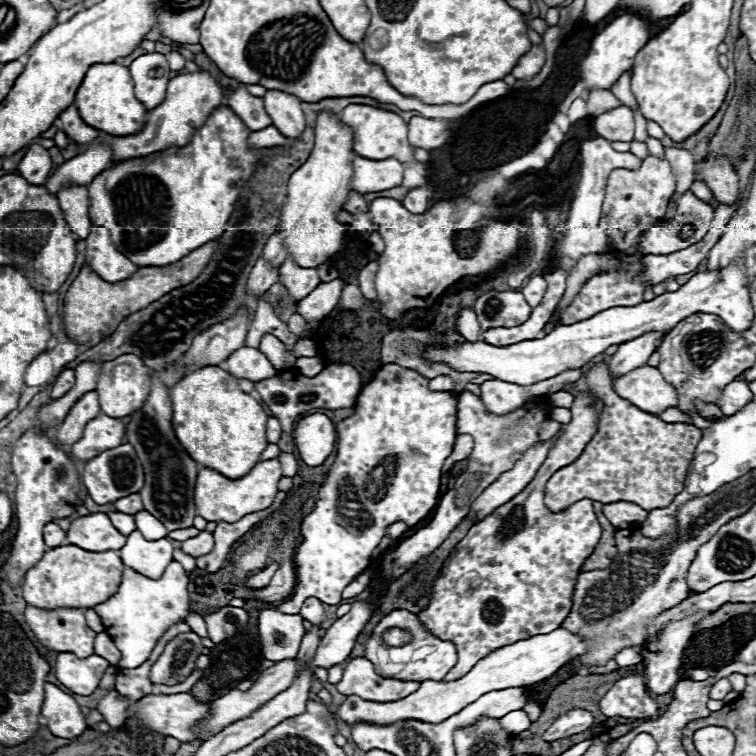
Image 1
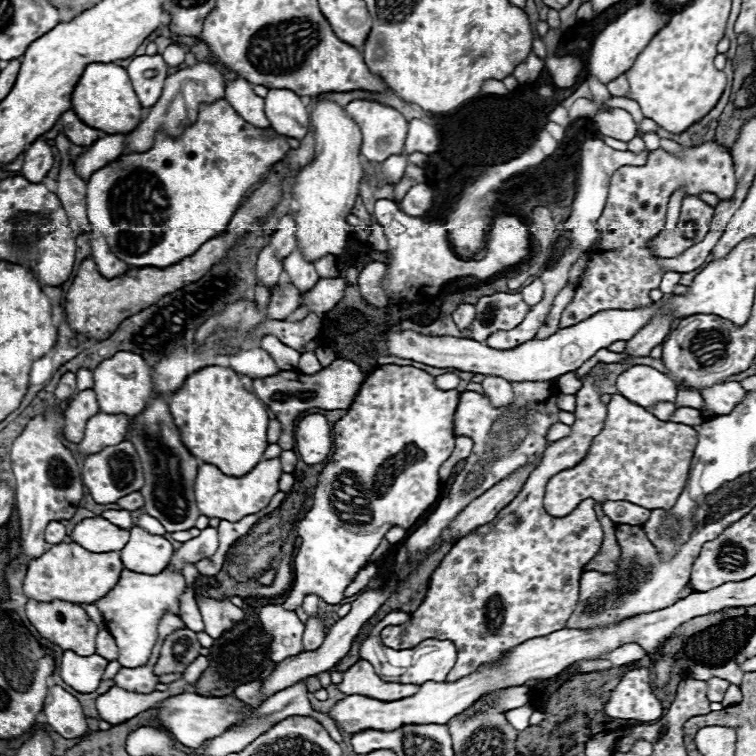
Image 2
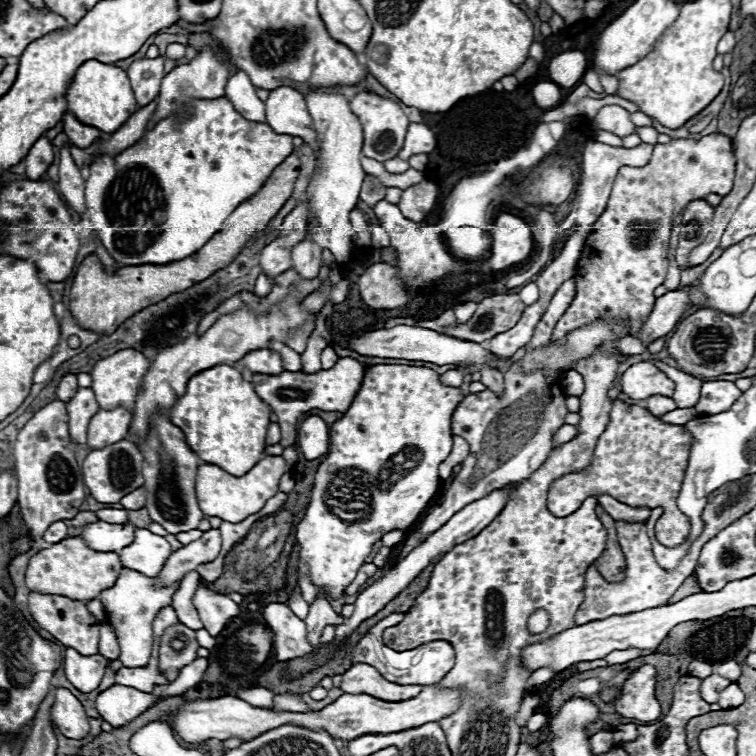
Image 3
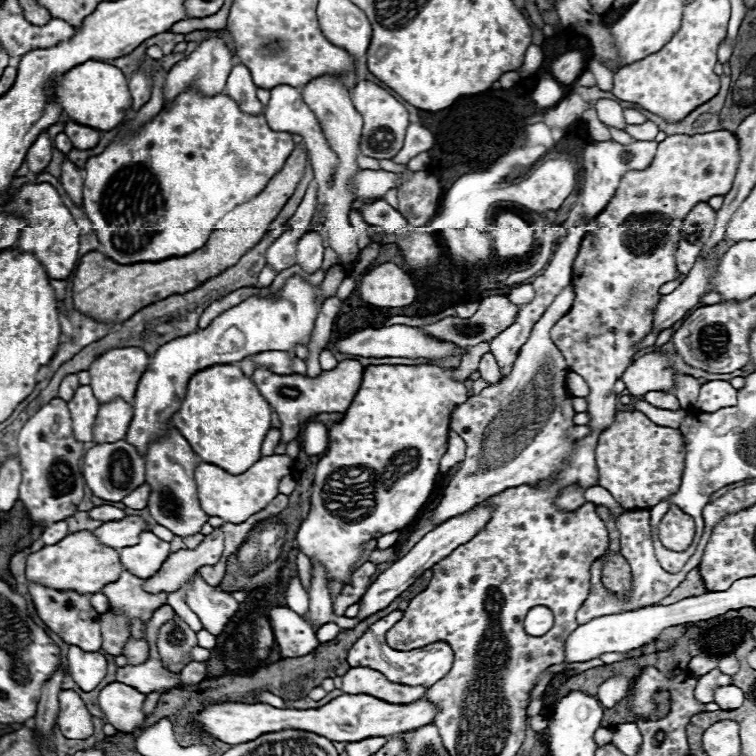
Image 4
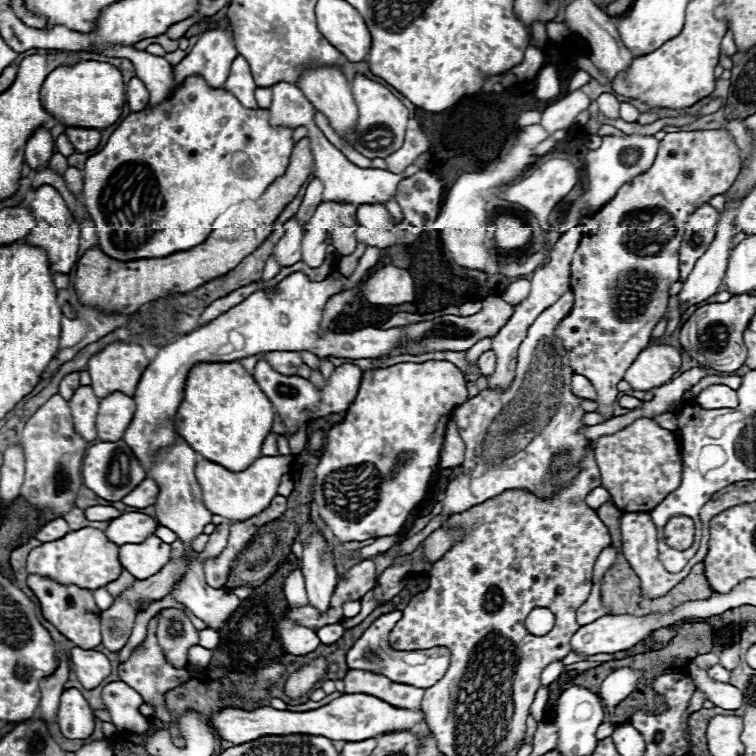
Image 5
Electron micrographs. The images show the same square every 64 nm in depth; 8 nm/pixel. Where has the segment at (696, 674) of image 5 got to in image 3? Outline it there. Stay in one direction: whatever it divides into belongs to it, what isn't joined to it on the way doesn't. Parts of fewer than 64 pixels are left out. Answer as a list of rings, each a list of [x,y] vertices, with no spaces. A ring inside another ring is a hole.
[[[730,684],[728,688],[724,688],[720,692],[720,698],[718,698],[718,704],[726,710],[726,708],[736,708],[744,702],[744,694],[740,692],[740,688],[736,684]]]

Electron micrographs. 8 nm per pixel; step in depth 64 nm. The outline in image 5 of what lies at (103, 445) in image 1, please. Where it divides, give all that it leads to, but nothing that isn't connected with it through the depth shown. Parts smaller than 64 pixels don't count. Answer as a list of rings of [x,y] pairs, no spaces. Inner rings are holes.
[[[112,392],[110,396],[100,400],[98,410],[98,438],[102,442],[116,442],[126,432],[130,420],[134,418],[134,398],[122,392]]]

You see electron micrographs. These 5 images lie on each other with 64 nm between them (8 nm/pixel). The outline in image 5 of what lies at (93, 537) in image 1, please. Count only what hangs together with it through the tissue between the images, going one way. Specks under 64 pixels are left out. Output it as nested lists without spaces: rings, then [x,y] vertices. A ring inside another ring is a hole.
[[[128,512],[110,522],[106,528],[106,536],[114,544],[138,544],[148,536],[154,536],[158,522],[142,512]]]

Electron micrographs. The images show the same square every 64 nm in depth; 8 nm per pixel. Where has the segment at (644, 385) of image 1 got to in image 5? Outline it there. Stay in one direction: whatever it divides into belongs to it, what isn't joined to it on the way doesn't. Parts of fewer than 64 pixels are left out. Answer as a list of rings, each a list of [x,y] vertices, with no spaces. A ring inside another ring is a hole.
[[[650,344],[638,354],[624,380],[628,380],[634,390],[652,390],[670,382],[680,370],[680,364],[682,354],[678,348],[670,344]]]

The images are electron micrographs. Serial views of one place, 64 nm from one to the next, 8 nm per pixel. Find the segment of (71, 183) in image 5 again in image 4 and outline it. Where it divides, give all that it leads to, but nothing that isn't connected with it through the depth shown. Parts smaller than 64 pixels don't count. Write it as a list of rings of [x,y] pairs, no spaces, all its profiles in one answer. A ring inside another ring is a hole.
[[[64,160],[62,164],[62,186],[66,188],[68,196],[74,200],[74,204],[82,204],[82,186],[84,186],[84,178],[82,178],[82,170],[78,166],[74,166],[70,160]]]

